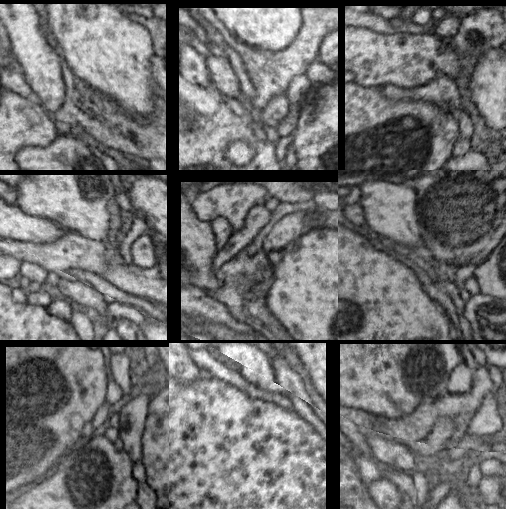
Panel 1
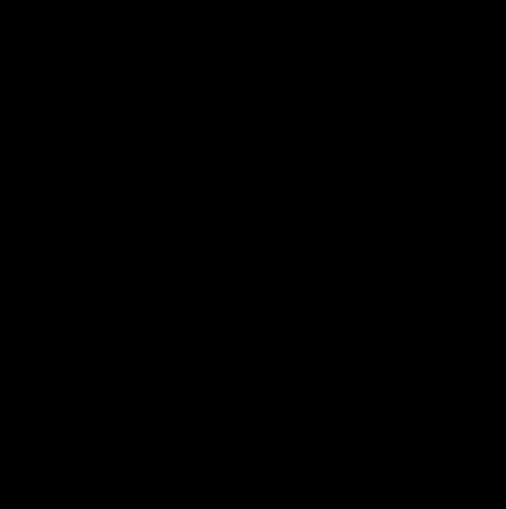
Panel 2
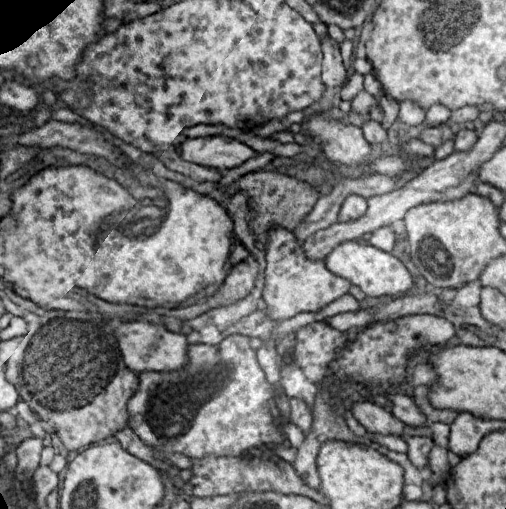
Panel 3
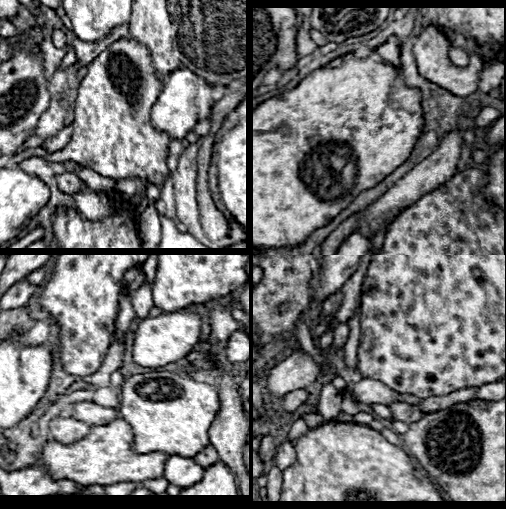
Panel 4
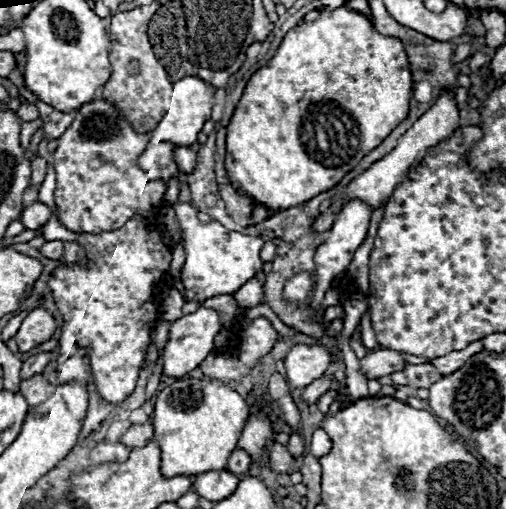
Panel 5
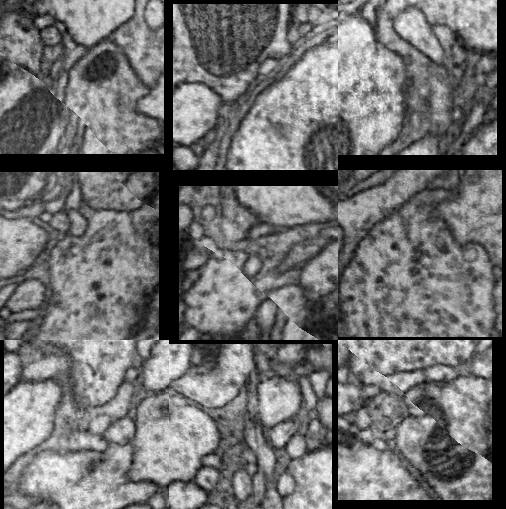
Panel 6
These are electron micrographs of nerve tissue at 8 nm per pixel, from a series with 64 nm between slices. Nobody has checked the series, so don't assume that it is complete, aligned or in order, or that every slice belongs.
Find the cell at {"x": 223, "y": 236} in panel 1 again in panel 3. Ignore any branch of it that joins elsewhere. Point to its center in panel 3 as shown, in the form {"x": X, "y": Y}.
{"x": 454, "y": 177}

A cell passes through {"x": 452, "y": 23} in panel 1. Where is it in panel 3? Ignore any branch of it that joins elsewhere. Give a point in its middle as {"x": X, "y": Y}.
{"x": 179, "y": 508}

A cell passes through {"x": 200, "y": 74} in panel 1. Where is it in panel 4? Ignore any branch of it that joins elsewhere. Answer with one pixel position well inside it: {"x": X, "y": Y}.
{"x": 19, "y": 294}

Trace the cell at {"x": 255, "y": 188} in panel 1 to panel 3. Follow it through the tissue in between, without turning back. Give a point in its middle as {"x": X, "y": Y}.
{"x": 295, "y": 284}

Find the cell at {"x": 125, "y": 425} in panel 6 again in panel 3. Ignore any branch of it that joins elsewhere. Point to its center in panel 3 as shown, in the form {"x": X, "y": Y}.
{"x": 495, "y": 308}

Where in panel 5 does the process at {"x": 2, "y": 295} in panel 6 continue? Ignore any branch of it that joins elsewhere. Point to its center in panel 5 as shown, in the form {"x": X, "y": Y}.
{"x": 12, "y": 329}

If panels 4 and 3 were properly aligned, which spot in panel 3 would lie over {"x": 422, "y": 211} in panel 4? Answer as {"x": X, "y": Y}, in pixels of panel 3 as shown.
{"x": 123, "y": 129}

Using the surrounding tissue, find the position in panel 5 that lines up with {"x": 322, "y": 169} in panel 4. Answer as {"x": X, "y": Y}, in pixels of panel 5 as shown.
{"x": 320, "y": 133}

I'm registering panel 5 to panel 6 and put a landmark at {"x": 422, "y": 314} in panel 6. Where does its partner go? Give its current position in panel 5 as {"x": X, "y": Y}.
{"x": 458, "y": 280}

